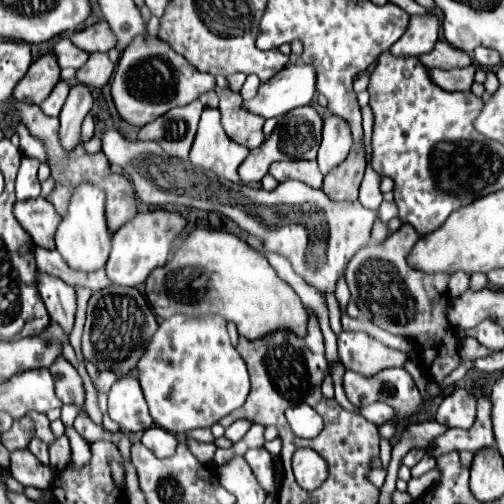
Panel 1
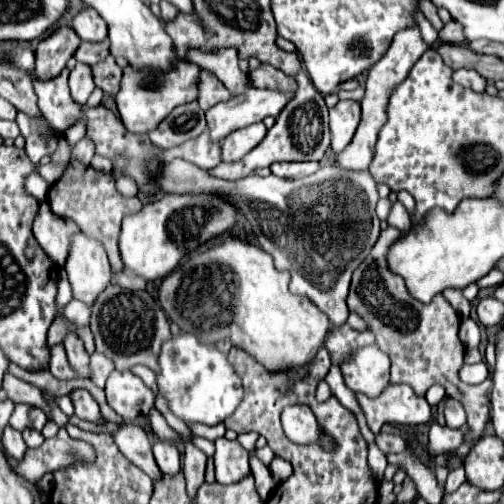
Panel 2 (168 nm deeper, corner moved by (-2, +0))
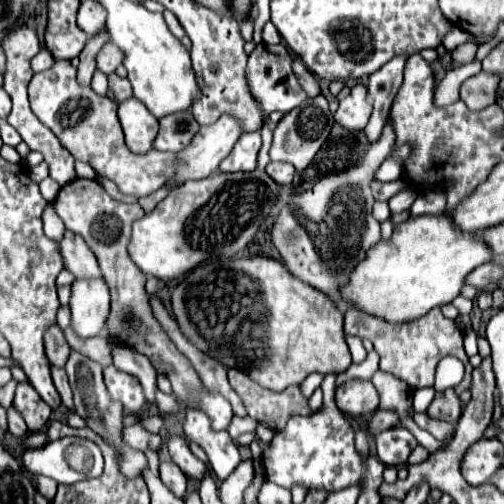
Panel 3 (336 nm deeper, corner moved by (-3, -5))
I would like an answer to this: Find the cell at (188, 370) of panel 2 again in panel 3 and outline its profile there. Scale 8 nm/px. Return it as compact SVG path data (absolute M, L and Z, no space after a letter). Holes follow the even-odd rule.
M195 393L195 397L199 397L201 411L205 411L209 415L215 431L223 431L229 427L231 419L233 419L233 411L225 397L221 397L217 393Z

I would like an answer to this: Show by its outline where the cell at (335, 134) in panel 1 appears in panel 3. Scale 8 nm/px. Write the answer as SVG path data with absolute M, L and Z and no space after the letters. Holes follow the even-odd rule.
M357 83L351 87L351 93L339 103L335 121L345 129L359 131L367 125L371 115L371 103L367 101L367 85Z

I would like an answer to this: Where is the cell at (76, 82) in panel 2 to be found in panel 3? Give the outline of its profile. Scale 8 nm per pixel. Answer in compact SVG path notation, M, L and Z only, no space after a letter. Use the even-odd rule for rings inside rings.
M107 27L103 33L99 33L99 37L91 37L85 45L85 49L79 55L79 83L81 85L89 85L91 83L91 75L95 71L95 57L99 53L99 49L109 41L109 33Z

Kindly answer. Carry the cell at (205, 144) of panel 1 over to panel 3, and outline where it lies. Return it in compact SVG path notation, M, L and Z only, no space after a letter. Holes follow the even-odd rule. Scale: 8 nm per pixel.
M57 61L51 69L37 73L29 83L29 101L39 121L57 135L77 161L91 165L97 175L111 179L121 193L135 197L151 195L173 175L175 153L155 151L155 155L135 155L127 149L117 119L117 103L97 95L91 85L79 85L77 67L71 61Z

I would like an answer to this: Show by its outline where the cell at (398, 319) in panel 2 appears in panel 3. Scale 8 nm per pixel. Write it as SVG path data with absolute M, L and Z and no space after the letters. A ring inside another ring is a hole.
M349 305L345 311L345 333L357 335L361 339L369 339L381 357L381 369L399 377L411 389L431 387L435 379L435 367L445 355L453 355L463 361L465 374L459 385L455 387L457 395L459 396L471 386L473 367L469 365L469 357L465 355L465 349L463 349L463 333L451 319L443 317L441 307L431 309L431 313L423 315L421 319L399 325L399 323L387 323L383 319L365 315L353 305Z

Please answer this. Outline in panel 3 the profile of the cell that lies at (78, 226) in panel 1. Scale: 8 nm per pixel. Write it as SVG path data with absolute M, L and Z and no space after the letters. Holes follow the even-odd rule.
M77 279L71 291L71 327L81 337L105 331L109 309L109 287L105 279Z

